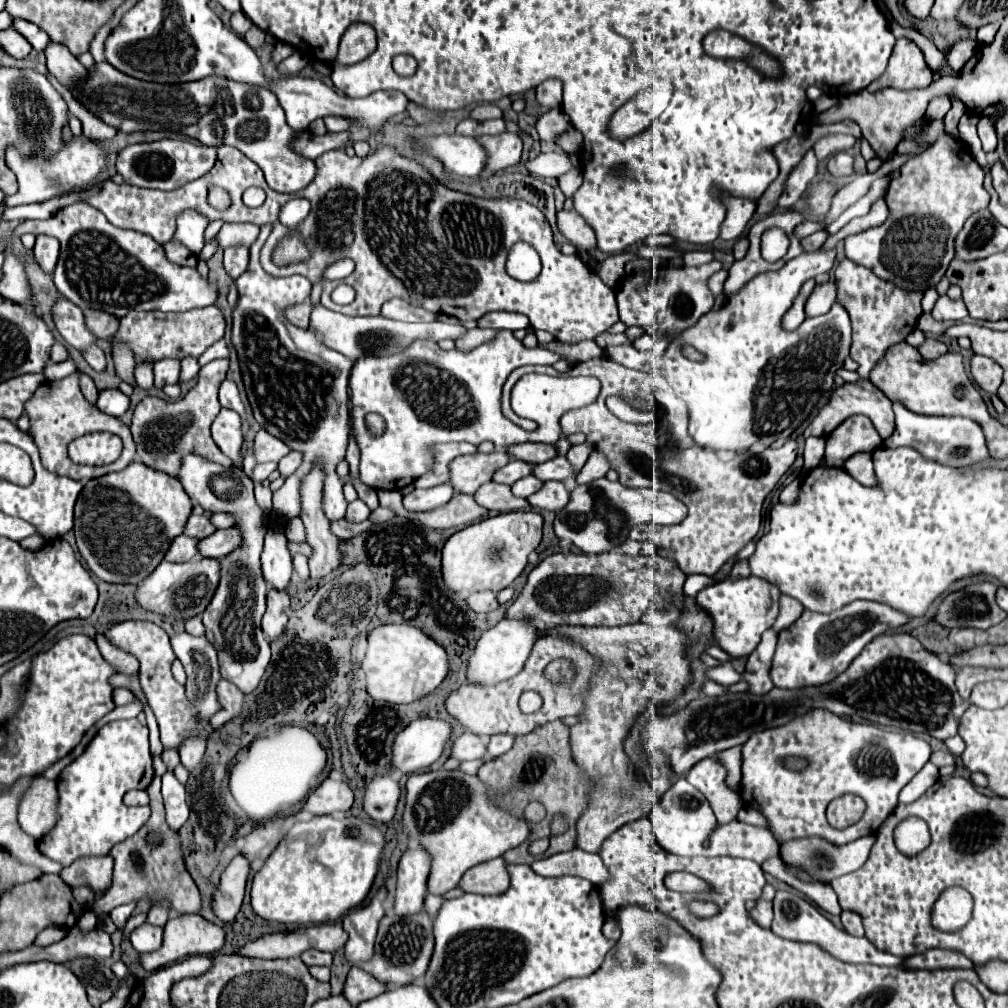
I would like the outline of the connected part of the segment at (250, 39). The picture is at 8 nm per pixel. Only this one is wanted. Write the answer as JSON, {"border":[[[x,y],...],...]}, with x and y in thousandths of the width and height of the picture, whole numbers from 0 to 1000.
{"border":[[[250,26],[250,28],[246,30],[246,34],[242,34],[242,40],[244,40],[250,48],[256,48],[256,46],[262,44],[262,36],[264,36],[264,34],[262,34],[258,28]]]}

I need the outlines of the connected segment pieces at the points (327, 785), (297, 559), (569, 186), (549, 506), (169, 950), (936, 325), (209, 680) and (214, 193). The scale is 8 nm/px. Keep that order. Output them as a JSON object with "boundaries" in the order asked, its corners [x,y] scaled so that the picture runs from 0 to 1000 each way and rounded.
{"boundaries":[[[[323,772],[302,796],[302,804],[312,810],[343,806],[351,796],[351,788],[343,776]]],[[[302,550],[292,552],[292,567],[298,575],[306,573],[306,552],[302,552]]],[[[567,167],[565,171],[558,173],[558,179],[554,179],[554,183],[556,183],[556,188],[560,190],[560,194],[565,196],[577,183],[577,171],[573,167]]],[[[540,478],[540,482],[536,484],[536,488],[530,488],[528,492],[524,492],[524,498],[536,506],[548,506],[554,508],[563,500],[565,488],[562,486],[562,482],[558,478]]],[[[179,907],[179,909],[173,909],[165,915],[161,938],[155,944],[141,946],[139,954],[147,964],[151,964],[151,962],[157,962],[165,956],[171,956],[171,954],[190,948],[190,946],[212,946],[220,938],[222,938],[222,923],[218,919],[202,913],[198,907]]],[[[915,311],[911,316],[909,324],[917,330],[923,331],[934,331],[936,332],[938,328],[944,323],[946,320],[943,319],[931,319],[927,317],[923,311]]],[[[181,627],[181,629],[177,629],[177,631],[171,631],[169,637],[171,637],[171,643],[173,643],[175,653],[181,657],[181,661],[183,661],[183,665],[185,665],[185,669],[187,669],[187,675],[185,675],[185,692],[187,692],[187,694],[192,698],[192,702],[196,704],[198,714],[208,716],[208,712],[218,704],[216,690],[214,690],[214,679],[218,677],[214,645],[210,643],[210,639],[206,639],[206,637],[202,635],[202,631],[194,633],[194,631],[188,631],[188,629],[185,629],[185,627]]],[[[217,186],[208,187],[206,198],[209,204],[217,208],[222,208],[229,202],[225,189]]]]}

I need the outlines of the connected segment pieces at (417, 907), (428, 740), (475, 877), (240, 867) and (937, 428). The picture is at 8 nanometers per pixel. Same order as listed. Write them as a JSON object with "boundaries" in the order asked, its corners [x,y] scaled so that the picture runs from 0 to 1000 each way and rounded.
{"boundaries":[[[[417,839],[403,843],[395,857],[395,875],[391,887],[391,905],[407,909],[419,903],[425,873],[425,845]]],[[[417,712],[407,716],[391,734],[389,768],[411,768],[433,756],[446,732],[446,720],[440,714]]],[[[498,851],[484,853],[480,857],[474,857],[466,861],[456,877],[454,877],[462,887],[496,887],[502,885],[504,881],[504,865],[502,865],[502,855]]],[[[236,847],[218,869],[218,877],[210,887],[210,903],[220,915],[230,915],[234,911],[240,899],[246,865],[246,853],[242,853],[242,849]]],[[[887,401],[887,411],[889,411],[889,425],[883,435],[877,437],[879,444],[893,444],[901,442],[913,448],[919,456],[927,456],[937,462],[944,464],[956,464],[956,462],[966,462],[970,458],[976,458],[980,454],[980,444],[976,437],[974,425],[960,415],[931,415],[931,413],[911,413],[903,407],[899,407],[895,401]]]]}

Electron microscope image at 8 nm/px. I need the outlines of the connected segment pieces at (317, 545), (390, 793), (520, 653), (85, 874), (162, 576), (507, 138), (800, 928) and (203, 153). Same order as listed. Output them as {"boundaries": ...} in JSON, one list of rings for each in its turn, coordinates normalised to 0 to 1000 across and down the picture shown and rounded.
{"boundaries":[[[[312,464],[302,472],[298,490],[300,490],[300,518],[304,522],[306,540],[312,544],[308,552],[308,573],[321,573],[337,560],[335,542],[331,542],[331,530],[327,528],[327,516],[319,510],[319,478],[321,468]]],[[[373,770],[361,788],[361,806],[371,815],[387,815],[393,808],[397,780],[389,770]]],[[[496,615],[490,623],[482,625],[472,637],[470,649],[466,651],[462,661],[462,677],[488,681],[512,671],[512,667],[516,667],[516,663],[524,655],[534,631],[536,627],[518,615]]],[[[81,849],[58,867],[67,879],[89,877],[93,885],[105,885],[111,873],[111,849]]],[[[198,554],[183,560],[171,560],[171,558],[159,558],[151,571],[143,573],[135,581],[135,599],[143,605],[155,607],[159,611],[173,611],[177,615],[187,615],[204,605],[204,599],[210,595],[216,573],[218,571],[218,558],[212,554]]],[[[492,133],[492,135],[476,135],[476,145],[482,149],[482,165],[476,177],[486,177],[490,171],[500,169],[504,165],[516,163],[518,153],[518,139],[514,133]]],[[[770,885],[768,891],[768,915],[766,915],[766,925],[772,927],[774,931],[780,933],[792,933],[792,935],[806,935],[812,937],[815,942],[825,946],[827,950],[835,954],[845,954],[845,956],[873,956],[873,958],[893,958],[895,950],[887,946],[873,944],[865,935],[859,931],[849,931],[843,929],[841,925],[829,921],[819,909],[813,907],[812,901],[808,901],[802,893],[788,885]]],[[[157,139],[151,143],[129,143],[121,147],[115,157],[115,171],[123,177],[125,183],[131,185],[171,188],[194,177],[200,177],[210,169],[212,161],[214,161],[214,147],[183,139]]]]}

